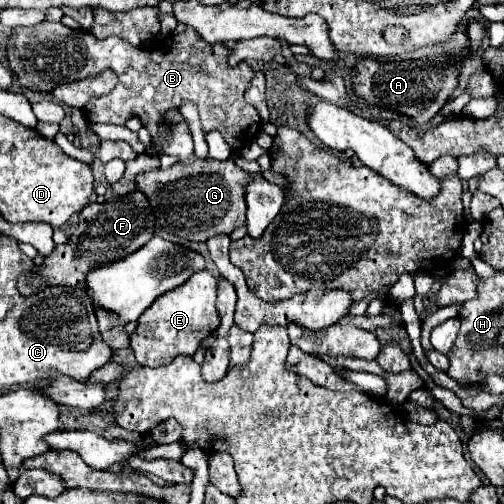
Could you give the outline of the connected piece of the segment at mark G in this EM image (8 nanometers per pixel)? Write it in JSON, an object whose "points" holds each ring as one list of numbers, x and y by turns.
{"points":[[192,156,170,168,156,168,136,176,136,190,146,194,156,222,162,230,172,232,188,242,206,242,212,236,232,234,246,224,244,188,248,172,238,168,234,160,214,160]]}

